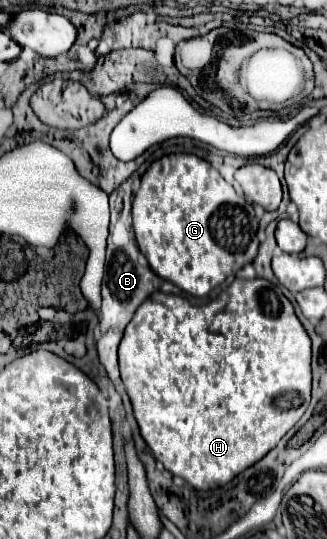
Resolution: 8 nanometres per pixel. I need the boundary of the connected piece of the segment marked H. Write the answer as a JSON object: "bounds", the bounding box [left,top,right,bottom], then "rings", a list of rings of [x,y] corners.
{"bounds":[118,279,310,491],"rings":[[[234,279],[214,301],[208,305],[192,305],[188,299],[178,295],[168,295],[162,291],[152,293],[134,313],[132,321],[126,325],[124,337],[118,347],[118,365],[120,365],[120,377],[126,387],[126,393],[130,397],[134,417],[138,421],[140,433],[146,441],[146,445],[152,449],[154,457],[164,465],[166,471],[170,471],[174,477],[184,479],[188,485],[192,485],[198,491],[222,487],[228,481],[232,481],[238,473],[242,473],[246,467],[260,461],[270,449],[278,445],[278,441],[284,437],[288,429],[296,425],[296,421],[302,417],[310,403],[310,337],[306,335],[302,323],[298,321],[290,301],[284,297],[282,289],[266,279]]]}

